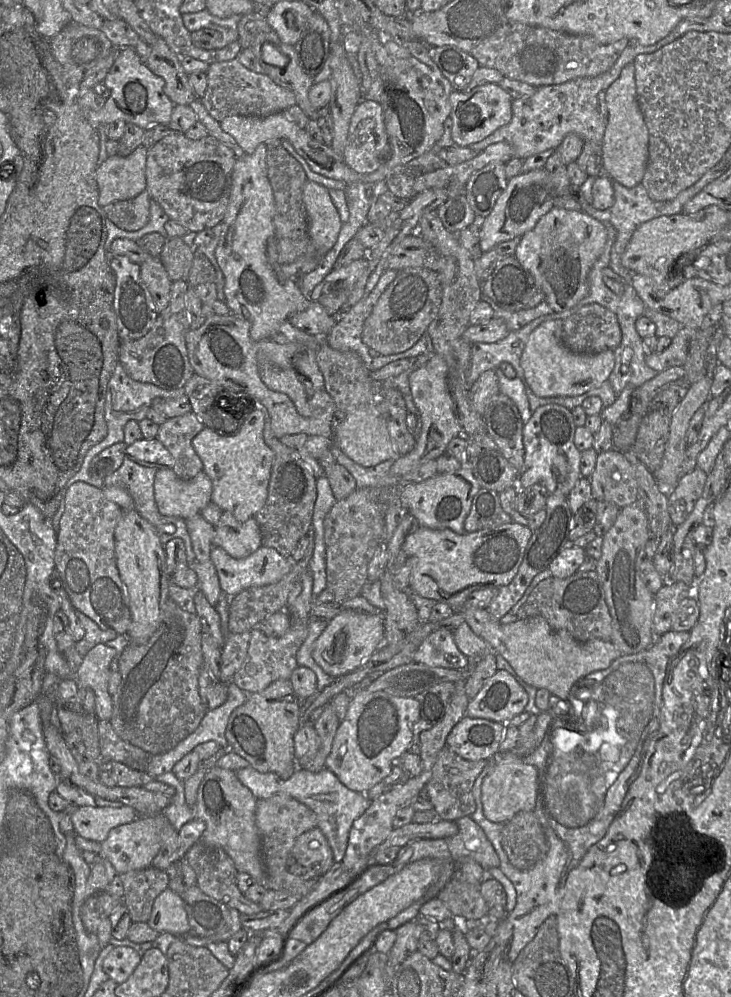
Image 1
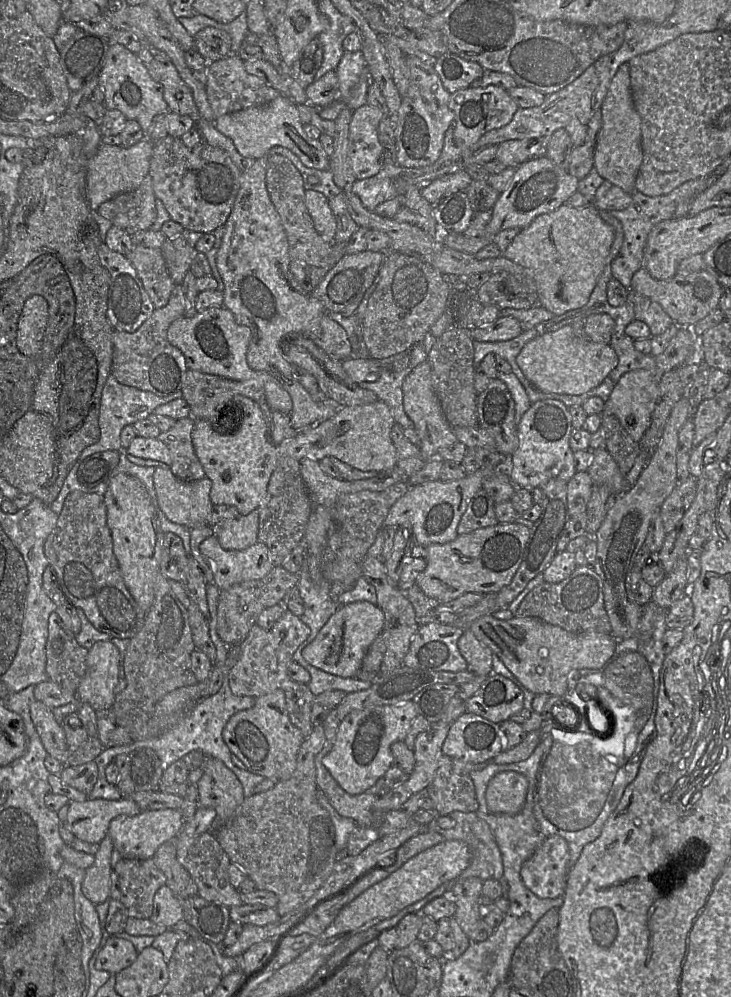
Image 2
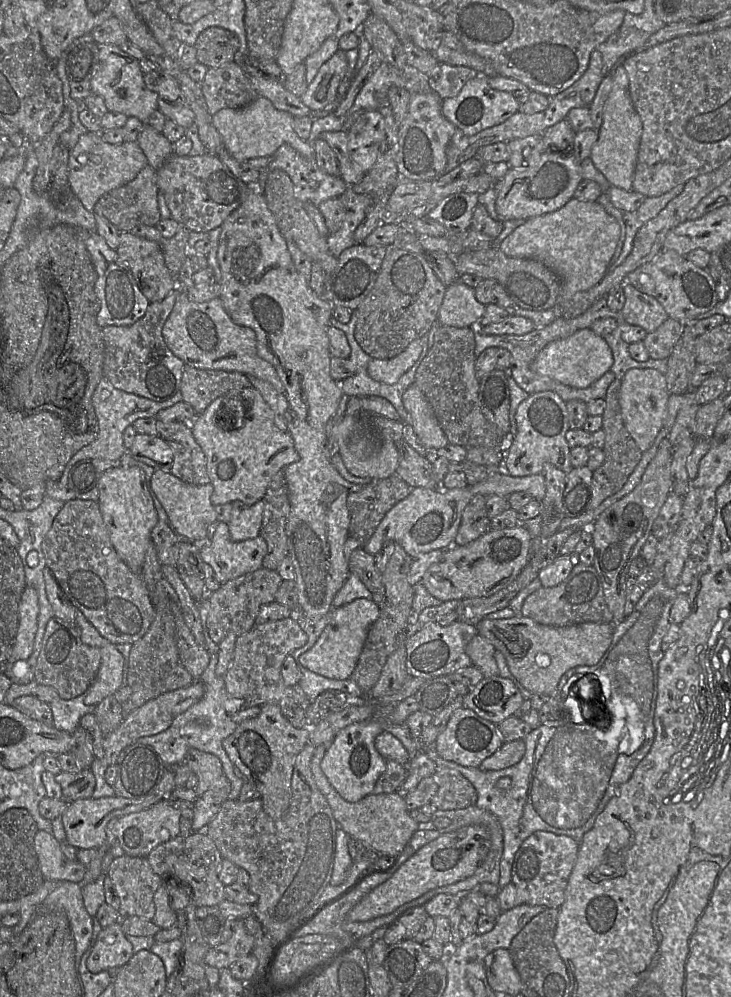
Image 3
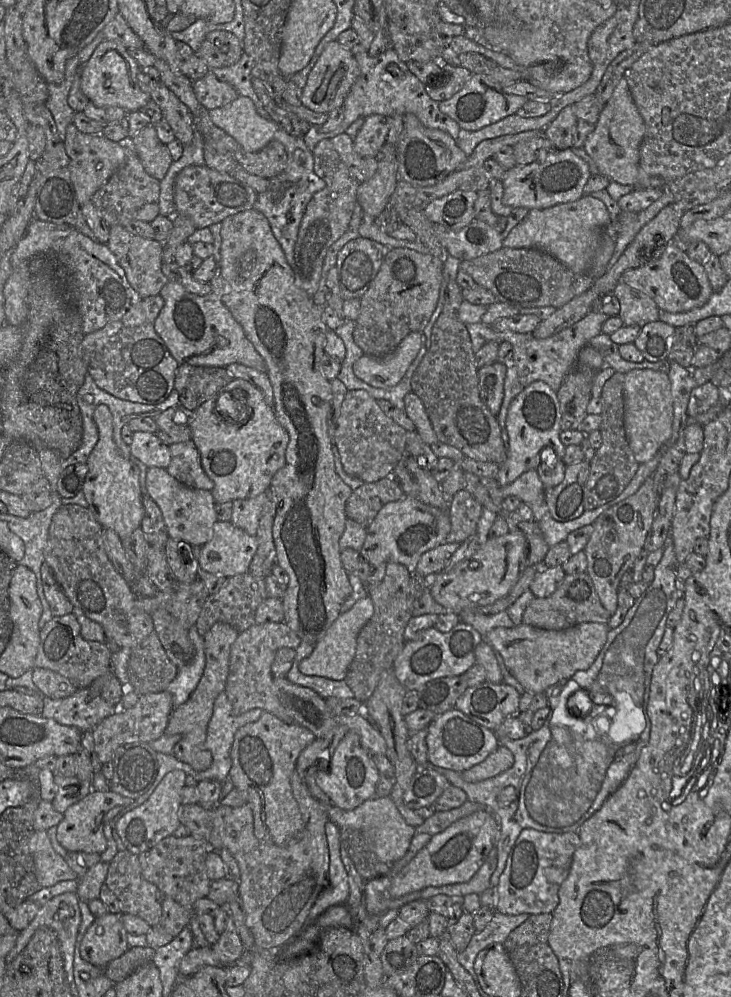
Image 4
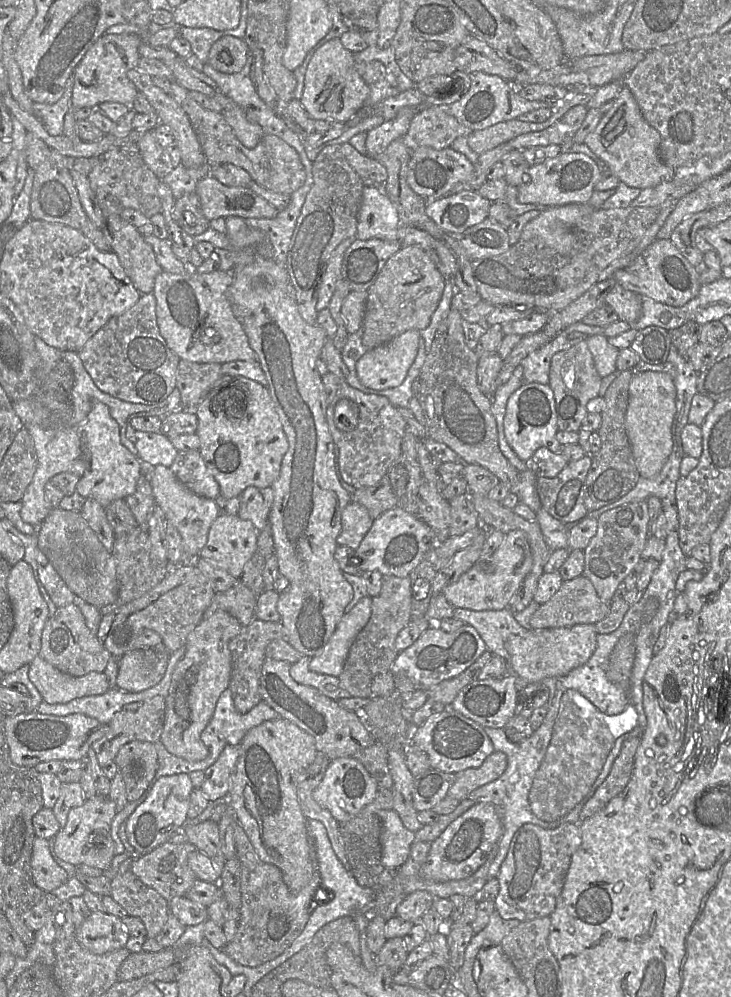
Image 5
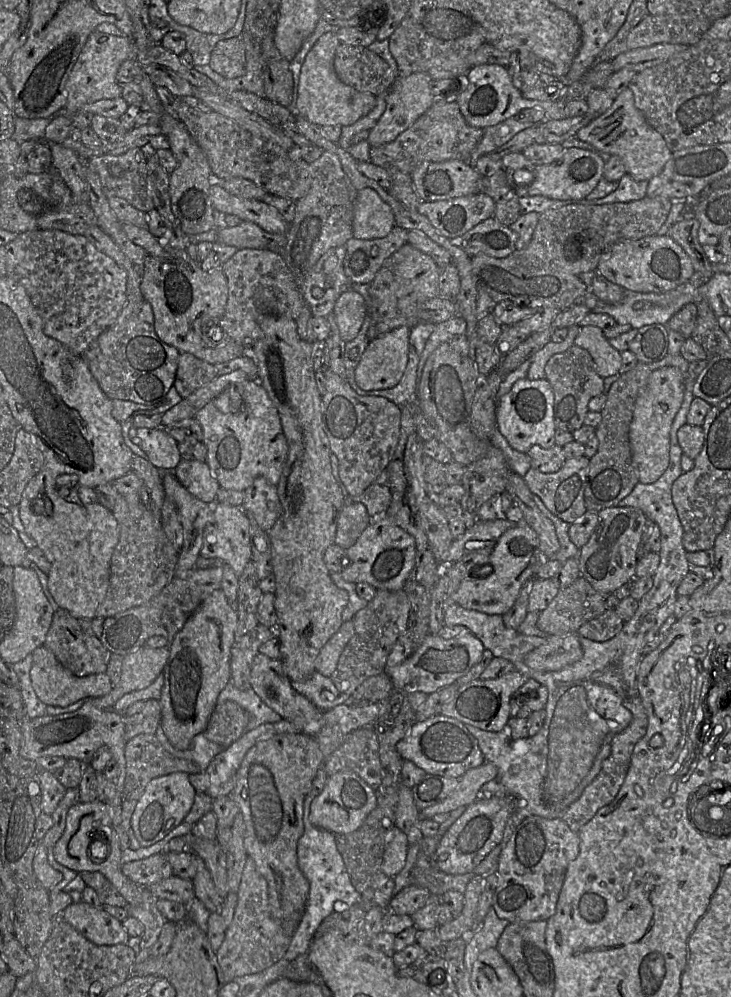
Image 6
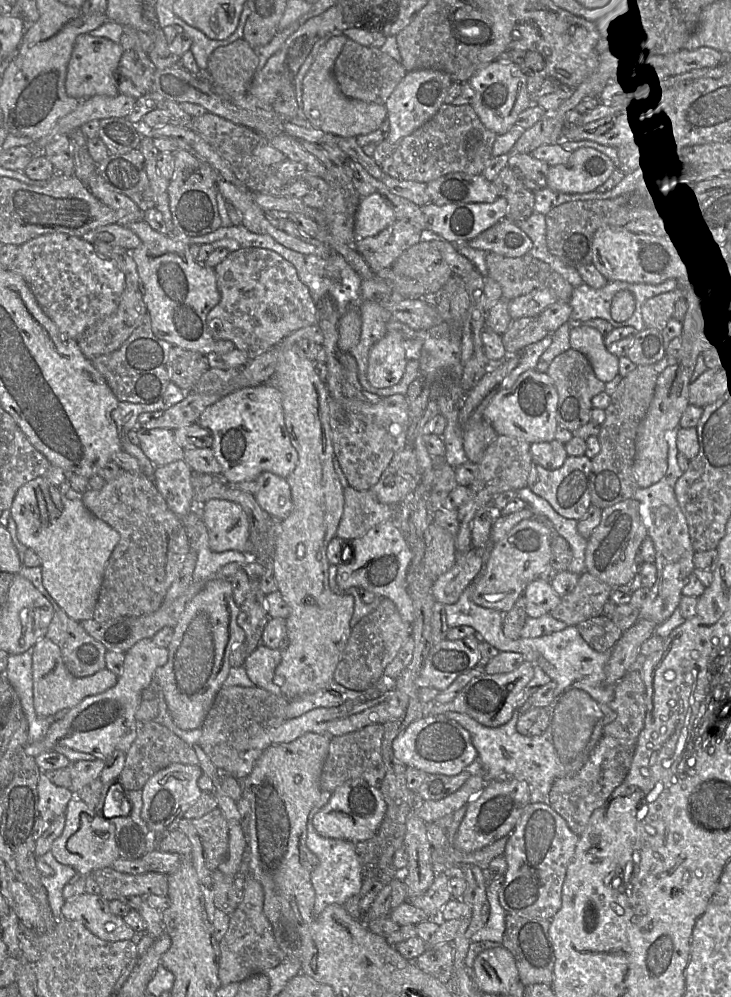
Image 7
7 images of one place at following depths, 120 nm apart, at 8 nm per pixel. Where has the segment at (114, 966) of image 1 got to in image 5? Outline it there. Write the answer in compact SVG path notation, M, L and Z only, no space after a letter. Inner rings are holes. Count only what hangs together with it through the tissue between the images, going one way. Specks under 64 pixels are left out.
M106 911L88 912L75 936L83 947L98 955L126 947L130 937L122 919Z

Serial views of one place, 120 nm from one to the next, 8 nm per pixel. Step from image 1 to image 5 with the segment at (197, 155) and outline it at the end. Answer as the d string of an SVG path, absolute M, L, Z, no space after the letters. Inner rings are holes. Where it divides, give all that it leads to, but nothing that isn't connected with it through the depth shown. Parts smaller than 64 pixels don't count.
M208 175L198 181L195 193L209 221L217 218L274 218L278 210L248 187L228 187Z

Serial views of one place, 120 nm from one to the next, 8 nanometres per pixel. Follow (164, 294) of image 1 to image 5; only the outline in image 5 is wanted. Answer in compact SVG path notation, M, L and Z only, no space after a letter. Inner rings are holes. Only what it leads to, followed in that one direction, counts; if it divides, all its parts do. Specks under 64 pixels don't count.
M120 215L104 216L102 232L135 288L141 294L152 293L155 278L163 271L152 246Z

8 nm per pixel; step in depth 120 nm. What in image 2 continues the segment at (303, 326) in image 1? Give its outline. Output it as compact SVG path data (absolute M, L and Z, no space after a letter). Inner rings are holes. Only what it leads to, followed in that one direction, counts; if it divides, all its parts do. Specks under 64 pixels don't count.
M326 313L320 322L321 333L318 340L313 340L328 355L344 361L352 356L352 346L344 328Z

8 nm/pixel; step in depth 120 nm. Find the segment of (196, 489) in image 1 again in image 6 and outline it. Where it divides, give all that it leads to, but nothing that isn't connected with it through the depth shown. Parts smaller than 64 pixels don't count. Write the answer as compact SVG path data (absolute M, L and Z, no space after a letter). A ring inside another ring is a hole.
M163 472L165 497L174 502L183 527L184 541L178 555L175 577L185 578L194 569L203 546L204 532L214 524L213 504L207 504L190 494L174 472Z

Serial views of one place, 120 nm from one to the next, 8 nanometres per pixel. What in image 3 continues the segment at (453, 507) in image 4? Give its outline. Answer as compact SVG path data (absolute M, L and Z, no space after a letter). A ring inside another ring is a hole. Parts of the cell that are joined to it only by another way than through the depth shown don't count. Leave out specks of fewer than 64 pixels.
M475 495L465 507L453 545L466 545L490 529L486 498L484 495Z

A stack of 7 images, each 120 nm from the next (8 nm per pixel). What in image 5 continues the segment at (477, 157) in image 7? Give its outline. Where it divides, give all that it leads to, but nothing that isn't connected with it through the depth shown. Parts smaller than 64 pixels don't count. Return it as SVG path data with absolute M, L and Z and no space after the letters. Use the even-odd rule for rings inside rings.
M425 105L418 110L402 138L410 151L423 146L448 148L457 137L467 137L473 132L450 113L448 106Z

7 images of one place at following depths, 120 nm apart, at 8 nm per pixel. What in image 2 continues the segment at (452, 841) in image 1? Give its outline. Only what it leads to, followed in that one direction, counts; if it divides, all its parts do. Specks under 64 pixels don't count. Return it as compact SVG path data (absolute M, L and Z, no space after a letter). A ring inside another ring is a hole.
M453 811L445 816L449 816L455 821L455 825L452 828L442 829L434 819L427 825L428 830L441 834L445 840L464 842L472 854L470 865L457 878L444 883L446 886L445 892L451 892L457 883L470 877L477 877L483 881L488 879L500 880L503 877L502 856L489 825L479 818L476 812Z

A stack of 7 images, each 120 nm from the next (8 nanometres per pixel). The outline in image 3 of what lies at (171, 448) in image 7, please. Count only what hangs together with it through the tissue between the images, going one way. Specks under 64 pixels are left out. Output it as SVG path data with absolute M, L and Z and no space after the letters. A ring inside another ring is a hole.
M137 433L134 443L128 450L134 459L149 458L163 465L162 470L170 472L173 463L173 450L159 435L150 436Z

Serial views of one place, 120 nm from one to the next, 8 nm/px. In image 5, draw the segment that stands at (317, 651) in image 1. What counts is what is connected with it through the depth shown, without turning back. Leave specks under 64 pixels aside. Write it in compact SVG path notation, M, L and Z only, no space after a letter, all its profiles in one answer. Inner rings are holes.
M372 597L361 598L348 613L344 613L321 653L311 658L309 668L318 674L339 677L349 650L360 631L369 621Z

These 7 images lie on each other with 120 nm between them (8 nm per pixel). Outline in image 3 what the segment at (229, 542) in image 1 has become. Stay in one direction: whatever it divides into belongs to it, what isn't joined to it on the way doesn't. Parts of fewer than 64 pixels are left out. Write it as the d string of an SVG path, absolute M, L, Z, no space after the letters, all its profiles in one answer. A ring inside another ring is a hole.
M262 500L250 506L241 501L232 502L231 520L228 523L231 539L240 542L258 537L262 525L263 510Z

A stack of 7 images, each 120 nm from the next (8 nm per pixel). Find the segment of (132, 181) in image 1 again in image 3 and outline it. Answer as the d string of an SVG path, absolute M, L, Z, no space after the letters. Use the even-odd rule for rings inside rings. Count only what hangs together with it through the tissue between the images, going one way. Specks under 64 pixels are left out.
M86 132L69 152L68 190L81 201L86 210L93 211L101 196L135 179L147 165L147 158L136 141L109 144L101 138L100 133Z

